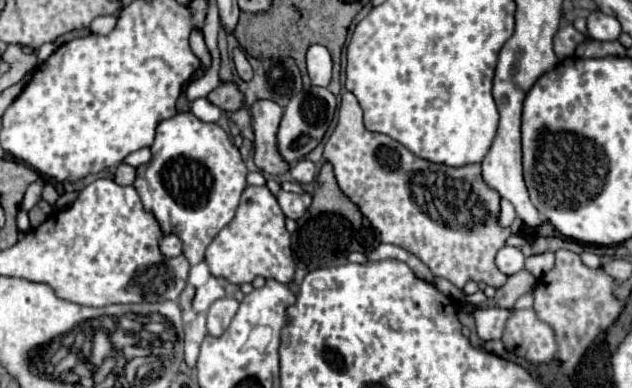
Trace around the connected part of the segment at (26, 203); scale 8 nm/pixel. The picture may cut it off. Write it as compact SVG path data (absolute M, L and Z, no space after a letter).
M37 179L37 183L33 183L33 185L27 189L27 193L25 193L23 201L21 201L21 209L29 211L33 205L37 205L37 203L41 201L43 187L45 187L45 179Z

